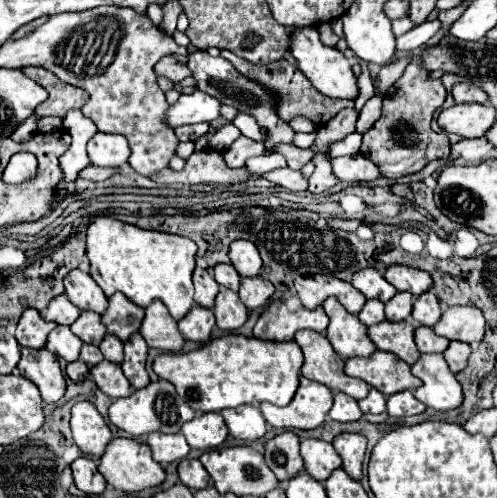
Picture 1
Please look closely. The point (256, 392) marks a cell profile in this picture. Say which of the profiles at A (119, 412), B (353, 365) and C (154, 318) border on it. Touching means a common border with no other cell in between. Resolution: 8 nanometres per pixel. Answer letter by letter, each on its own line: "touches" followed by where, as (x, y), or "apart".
A: touches (179, 395)
B: apart
C: touches (171, 351)

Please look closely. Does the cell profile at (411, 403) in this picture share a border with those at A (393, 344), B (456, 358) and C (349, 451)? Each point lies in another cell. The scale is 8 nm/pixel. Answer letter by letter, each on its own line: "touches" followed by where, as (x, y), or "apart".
A: apart
B: apart
C: apart

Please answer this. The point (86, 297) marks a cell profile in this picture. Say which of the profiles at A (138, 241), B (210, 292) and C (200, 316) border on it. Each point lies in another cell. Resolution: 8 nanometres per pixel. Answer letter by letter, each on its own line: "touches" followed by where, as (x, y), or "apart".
A: touches (97, 284)
B: apart
C: apart

